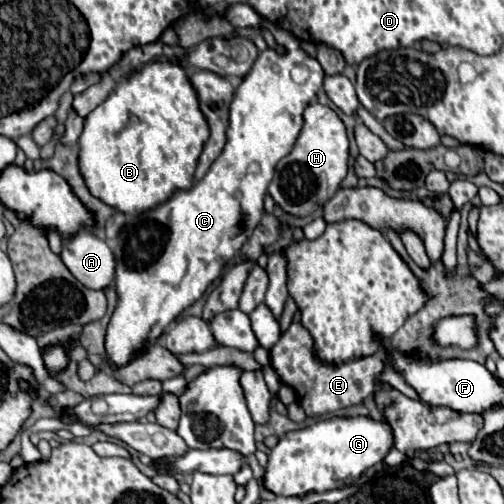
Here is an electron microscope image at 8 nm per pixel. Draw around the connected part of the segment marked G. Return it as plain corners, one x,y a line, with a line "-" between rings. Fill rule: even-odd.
330,417
310,427
288,431
268,453
264,483
276,495
304,495
306,491
340,489
356,481
368,467
380,463
394,445
392,427
372,417

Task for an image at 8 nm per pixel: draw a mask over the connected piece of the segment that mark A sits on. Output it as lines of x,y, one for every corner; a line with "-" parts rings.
90,229
76,231
70,239
64,239
60,259
88,289
106,289
114,281
114,255
104,239

